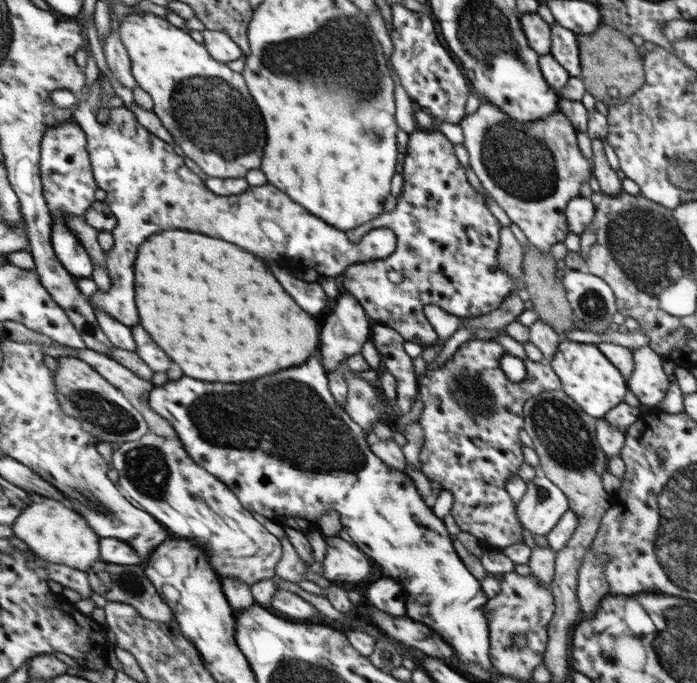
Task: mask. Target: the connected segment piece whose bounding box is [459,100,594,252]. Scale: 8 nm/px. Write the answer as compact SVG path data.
M482 100L476 112L462 119L459 126L464 136L463 144L468 150L469 166L480 179L480 184L505 210L511 222L524 232L540 252L550 252L552 244L563 242L569 233L568 204L576 196L581 196L582 182L589 182L594 175L592 165L578 147L577 132L570 119L562 111L554 111L538 121L520 122L498 105Z

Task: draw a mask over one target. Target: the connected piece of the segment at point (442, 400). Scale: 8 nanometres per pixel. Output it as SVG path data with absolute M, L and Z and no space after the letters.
M472 338L461 344L444 365L427 370L418 377L422 384L420 400L424 404L417 418L424 432L418 456L420 470L430 481L438 482L443 490L451 492L453 506L449 514L454 517L460 531L470 533L478 541L488 542L495 550L504 550L523 541L519 518L516 518L517 509L506 492L506 482L509 482L524 464L520 442L520 430L524 428L524 402L528 401L528 398L537 398L546 391L562 390L561 380L550 364L534 362L528 356L523 360L527 371L525 379L521 382L510 381L500 367L500 359L505 354L506 349L494 339Z

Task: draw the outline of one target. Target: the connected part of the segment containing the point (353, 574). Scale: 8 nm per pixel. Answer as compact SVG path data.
M339 536L325 537L326 557L322 562L322 576L332 582L360 582L370 576L372 564L354 544Z

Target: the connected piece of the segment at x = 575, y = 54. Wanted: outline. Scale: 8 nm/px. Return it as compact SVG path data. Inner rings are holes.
M557 23L550 24L552 51L549 53L570 77L580 77L580 41L576 33Z

